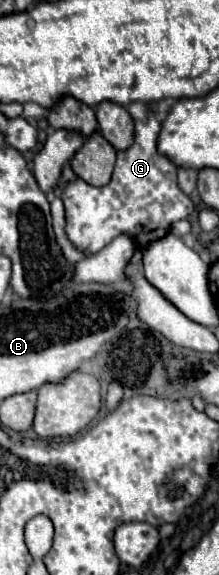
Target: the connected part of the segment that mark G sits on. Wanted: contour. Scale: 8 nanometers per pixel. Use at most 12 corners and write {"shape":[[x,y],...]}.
{"shape":[[135,121],[109,185],[63,193],[67,235],[95,253],[145,247],[193,211],[161,125]]}

